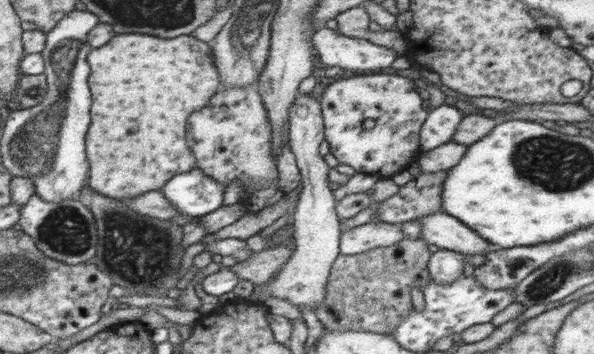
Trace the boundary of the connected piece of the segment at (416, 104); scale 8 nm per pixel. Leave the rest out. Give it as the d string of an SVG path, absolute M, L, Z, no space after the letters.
M369 73L367 76L337 79L325 87L320 100L324 138L331 154L340 164L351 166L357 173L388 178L403 168L407 169L416 160L416 156L423 152L420 148L420 133L429 111L427 97L417 92L417 85L405 76Z

